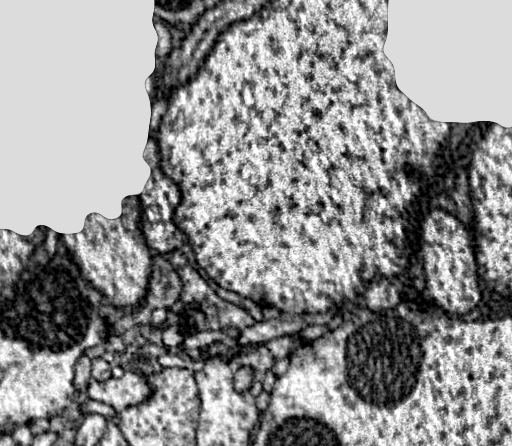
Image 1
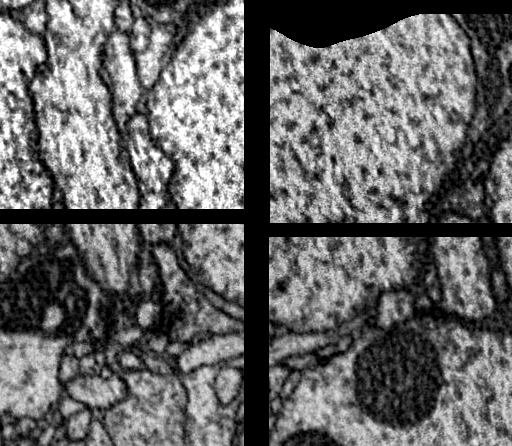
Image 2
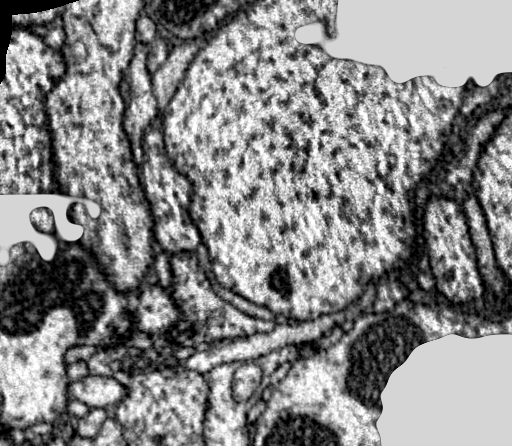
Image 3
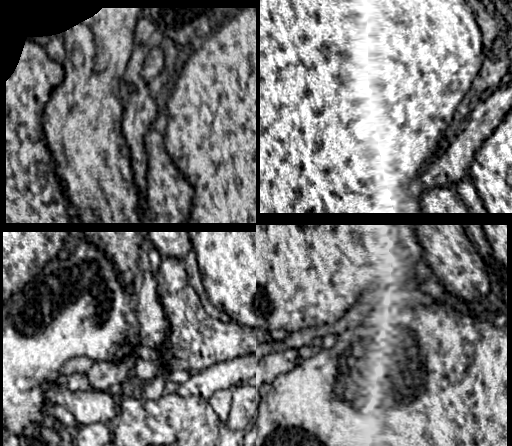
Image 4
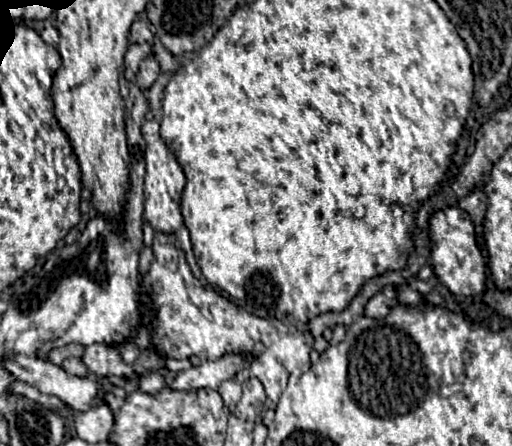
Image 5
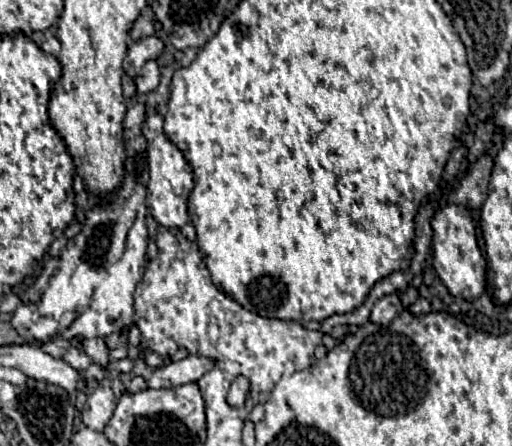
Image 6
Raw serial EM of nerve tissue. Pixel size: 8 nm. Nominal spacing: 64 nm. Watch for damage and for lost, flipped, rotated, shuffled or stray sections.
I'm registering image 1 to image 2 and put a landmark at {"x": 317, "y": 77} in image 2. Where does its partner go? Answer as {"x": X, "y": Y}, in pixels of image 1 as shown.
{"x": 306, "y": 71}

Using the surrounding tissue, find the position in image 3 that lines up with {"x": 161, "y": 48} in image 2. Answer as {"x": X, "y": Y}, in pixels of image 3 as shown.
{"x": 179, "y": 60}

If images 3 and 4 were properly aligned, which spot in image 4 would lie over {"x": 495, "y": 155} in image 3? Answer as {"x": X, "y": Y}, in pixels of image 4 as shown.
{"x": 491, "y": 141}

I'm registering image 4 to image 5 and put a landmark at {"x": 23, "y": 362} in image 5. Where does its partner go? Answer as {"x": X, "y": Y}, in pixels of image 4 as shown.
{"x": 27, "y": 375}

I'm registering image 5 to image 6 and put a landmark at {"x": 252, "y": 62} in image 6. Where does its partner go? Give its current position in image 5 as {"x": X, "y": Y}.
{"x": 245, "y": 68}

